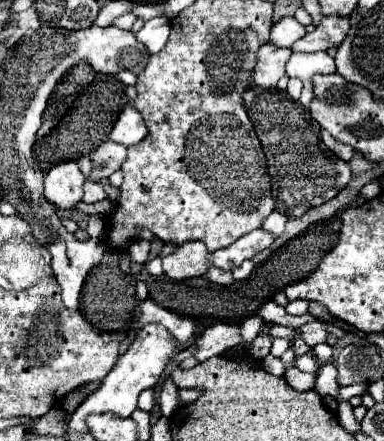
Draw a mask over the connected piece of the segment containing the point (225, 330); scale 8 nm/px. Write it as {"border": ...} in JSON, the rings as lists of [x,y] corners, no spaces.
{"border":[[[216,322],[216,324],[208,326],[206,330],[202,330],[202,334],[196,338],[194,358],[198,362],[206,362],[214,356],[222,356],[226,350],[230,350],[238,342],[240,342],[238,326]]]}

